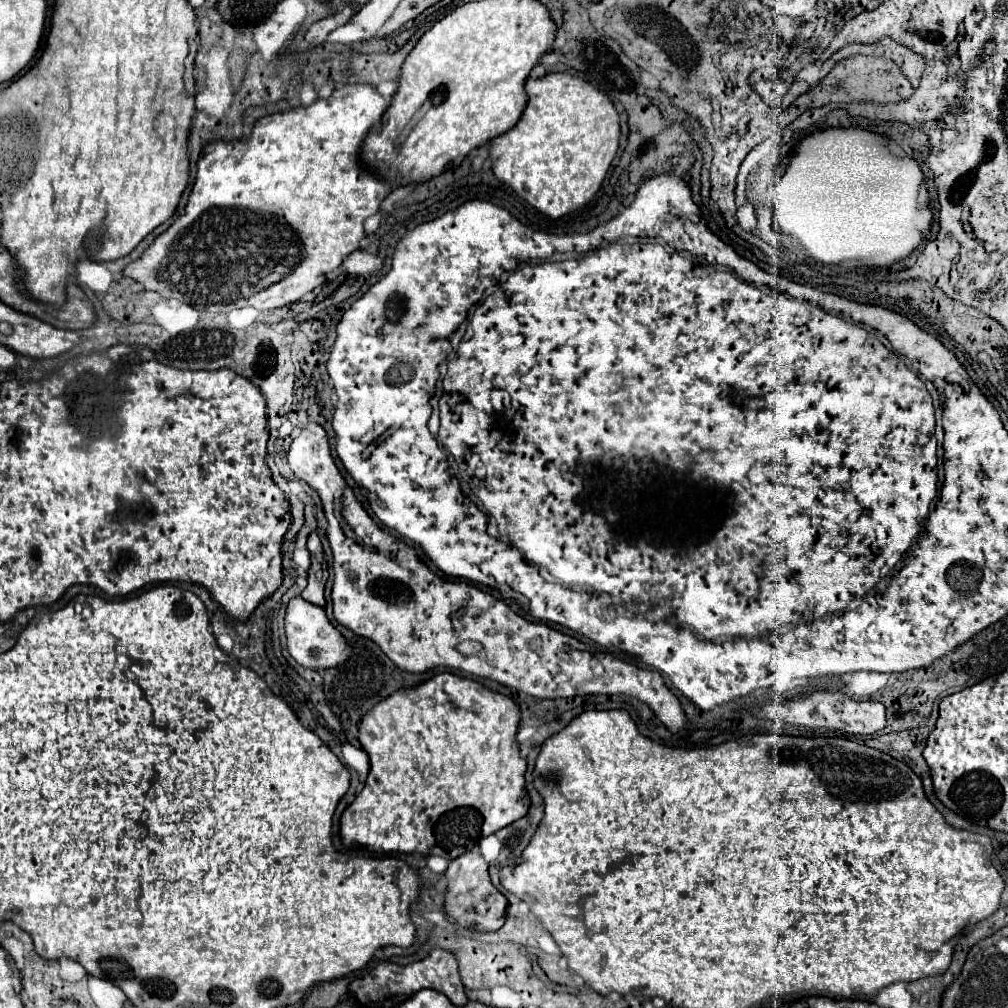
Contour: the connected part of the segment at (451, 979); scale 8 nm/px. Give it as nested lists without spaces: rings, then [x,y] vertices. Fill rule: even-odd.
[[[433,949],[429,953],[429,957],[411,963],[411,965],[395,965],[395,963],[379,963],[371,973],[367,973],[361,979],[355,979],[349,985],[349,993],[353,993],[353,997],[361,1003],[367,1001],[367,995],[371,997],[401,997],[401,999],[409,999],[413,993],[421,991],[421,989],[433,989],[439,991],[443,995],[447,995],[455,1005],[465,1005],[467,997],[465,997],[465,989],[463,983],[459,979],[459,971],[457,971],[457,959],[453,955],[449,955],[447,951],[441,949]]]

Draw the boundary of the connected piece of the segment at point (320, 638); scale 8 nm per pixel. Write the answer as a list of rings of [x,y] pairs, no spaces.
[[[295,597],[287,605],[285,637],[287,637],[289,655],[299,665],[303,665],[307,669],[315,669],[315,671],[329,669],[329,667],[335,667],[335,665],[343,663],[351,655],[351,649],[349,649],[345,637],[329,623],[329,619],[325,615],[325,609],[305,601],[303,597]]]

